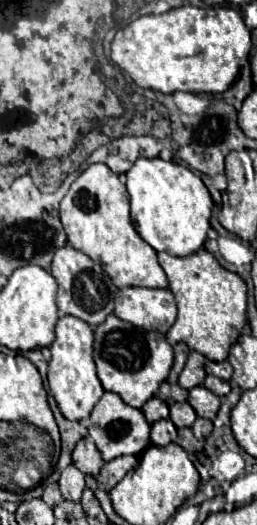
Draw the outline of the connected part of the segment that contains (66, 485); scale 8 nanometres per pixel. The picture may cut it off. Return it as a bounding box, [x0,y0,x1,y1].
[58,464,84,502]

